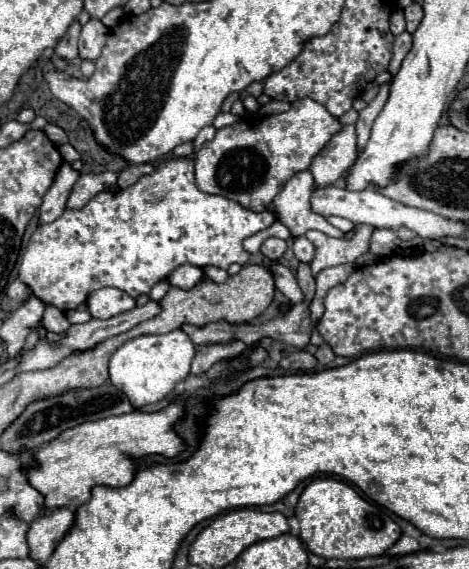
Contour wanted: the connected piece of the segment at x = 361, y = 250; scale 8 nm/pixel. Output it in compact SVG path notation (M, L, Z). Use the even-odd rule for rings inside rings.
M358 225L356 235L352 239L336 239L336 237L328 237L320 231L308 231L306 237L316 247L316 257L310 263L312 275L316 277L326 267L354 263L360 255L366 255L374 229L376 227L370 227L370 225Z

